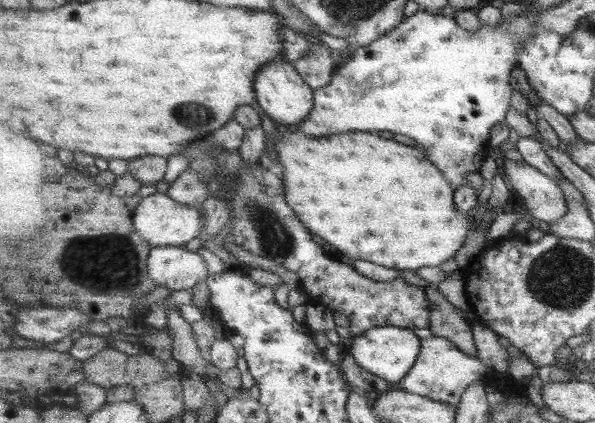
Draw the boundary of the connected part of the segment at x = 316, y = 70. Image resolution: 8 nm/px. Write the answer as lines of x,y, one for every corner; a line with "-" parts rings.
312,44
312,48
293,65
302,78
316,90
330,84
337,69
336,62
332,60
332,52
328,50
328,46
322,44

